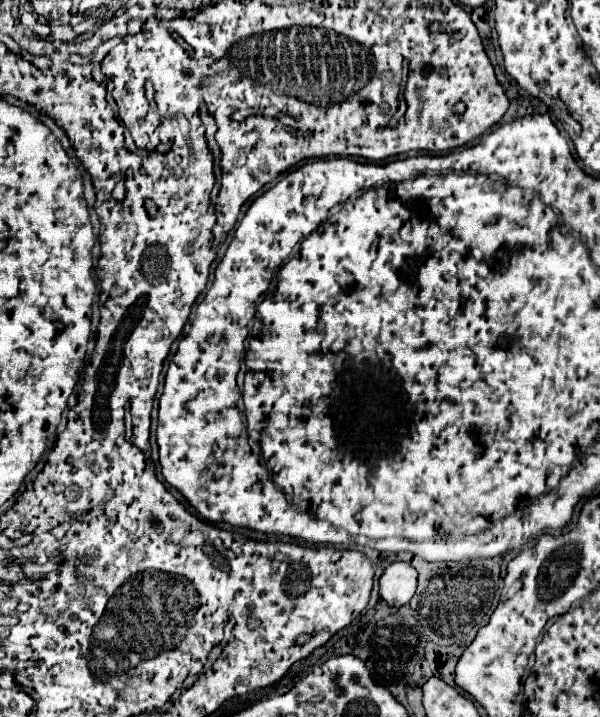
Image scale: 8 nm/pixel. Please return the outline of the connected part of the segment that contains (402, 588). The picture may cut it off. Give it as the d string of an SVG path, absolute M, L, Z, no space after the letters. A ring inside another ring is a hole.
M393 562L387 566L379 580L381 598L387 600L389 606L403 606L407 604L417 588L417 574L415 568L407 562Z

